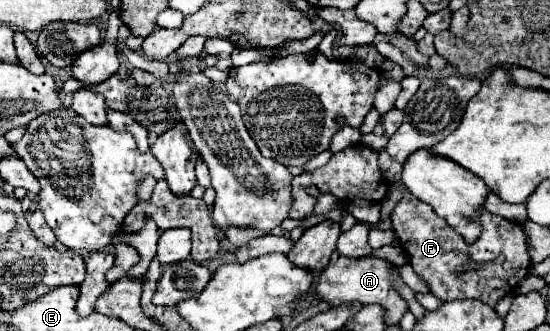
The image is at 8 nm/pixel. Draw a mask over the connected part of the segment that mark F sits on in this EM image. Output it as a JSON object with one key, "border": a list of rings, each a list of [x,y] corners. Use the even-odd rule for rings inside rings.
{"border":[[[409,191],[403,193],[399,203],[391,211],[393,231],[397,233],[399,243],[409,255],[413,271],[427,283],[431,295],[435,295],[441,301],[465,297],[479,299],[495,309],[495,305],[507,295],[507,285],[515,287],[523,277],[529,275],[531,259],[527,253],[527,237],[521,231],[519,223],[493,215],[485,209],[479,211],[479,217],[483,223],[483,233],[473,245],[469,245],[461,235],[455,233],[455,229],[447,225],[445,219],[435,215],[435,211],[429,205],[413,197]],[[469,259],[475,261],[477,267],[469,267],[463,277],[457,277],[455,267],[467,265]]]}

